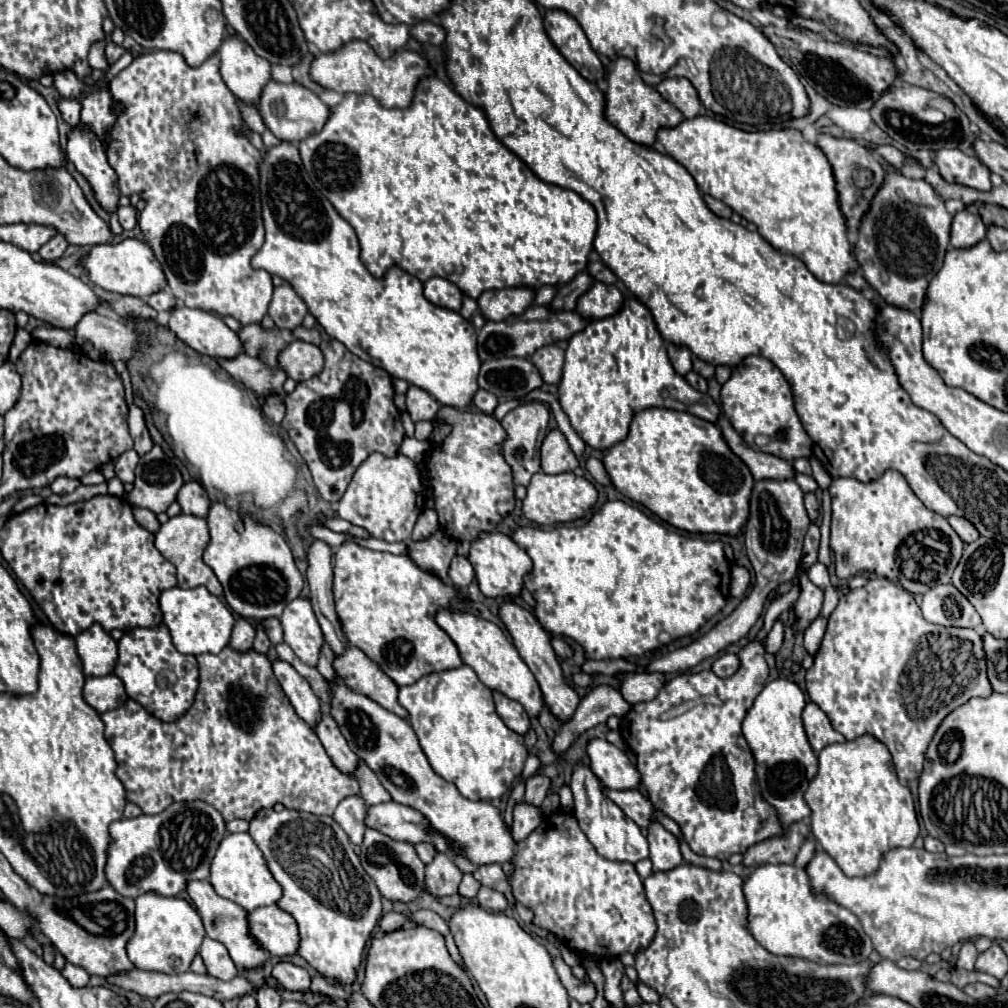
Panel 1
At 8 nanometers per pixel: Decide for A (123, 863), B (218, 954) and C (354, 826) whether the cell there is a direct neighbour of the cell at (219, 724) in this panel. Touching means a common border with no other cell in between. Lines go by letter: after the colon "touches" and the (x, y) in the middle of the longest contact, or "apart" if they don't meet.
A: touches (186, 801)
B: apart
C: touches (342, 799)

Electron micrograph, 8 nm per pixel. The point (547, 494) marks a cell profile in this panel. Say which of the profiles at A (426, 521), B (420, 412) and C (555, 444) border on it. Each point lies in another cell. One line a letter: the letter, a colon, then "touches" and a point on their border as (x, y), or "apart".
A: apart
B: apart
C: touches (555, 474)

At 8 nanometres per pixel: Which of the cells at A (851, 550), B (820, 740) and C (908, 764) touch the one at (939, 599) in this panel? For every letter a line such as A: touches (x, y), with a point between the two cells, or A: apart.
A: touches (934, 585)
B: apart
C: touches (943, 624)

